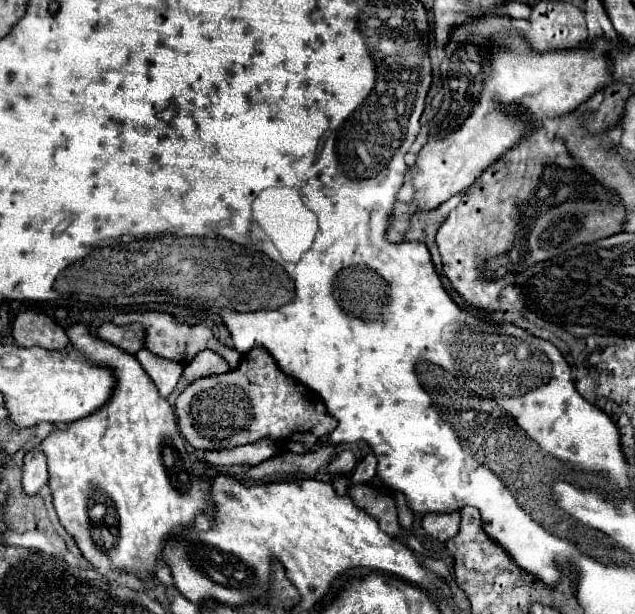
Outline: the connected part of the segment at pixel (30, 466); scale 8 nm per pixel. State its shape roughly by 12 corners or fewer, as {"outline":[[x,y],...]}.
{"outline":[[31,449],[23,459],[23,489],[35,495],[47,483],[47,457]]}

